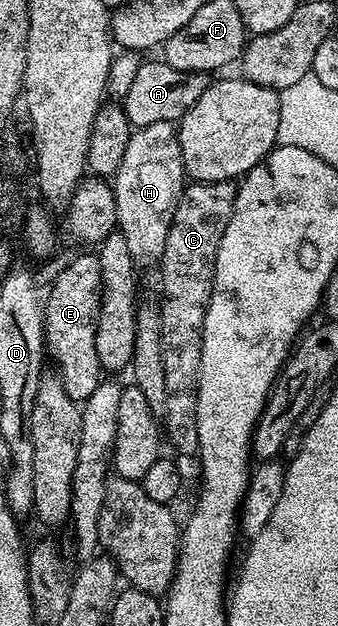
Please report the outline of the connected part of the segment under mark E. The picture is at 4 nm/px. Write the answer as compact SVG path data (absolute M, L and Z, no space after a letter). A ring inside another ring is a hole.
M93 253L74 258L54 278L50 295L44 298L44 346L54 357L58 379L73 402L86 402L104 381L100 358L96 356L96 320L102 299L100 264Z

